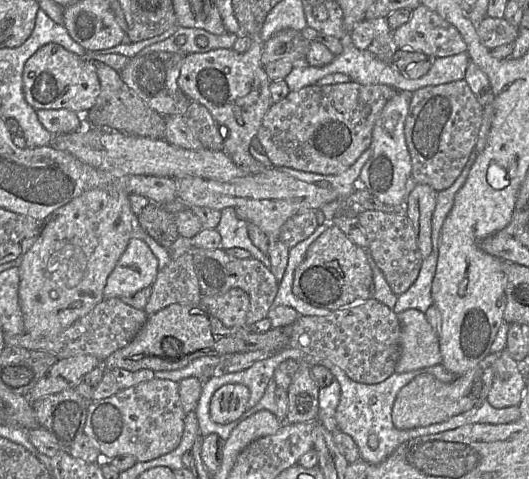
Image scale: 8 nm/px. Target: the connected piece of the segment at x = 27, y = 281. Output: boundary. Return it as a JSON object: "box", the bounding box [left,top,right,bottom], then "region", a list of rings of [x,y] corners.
{"box":[18,188,137,336],"region":[[[96,188],[89,190],[82,195],[74,198],[64,206],[52,212],[45,220],[40,222],[40,229],[35,237],[33,245],[29,250],[22,254],[18,261],[19,288],[18,298],[22,311],[24,330],[33,336],[56,335],[71,326],[75,321],[86,315],[99,302],[104,299],[103,290],[109,274],[116,266],[119,258],[127,248],[130,239],[133,237],[134,223],[137,223],[137,215],[133,213],[129,201],[129,195],[122,190]]]}

